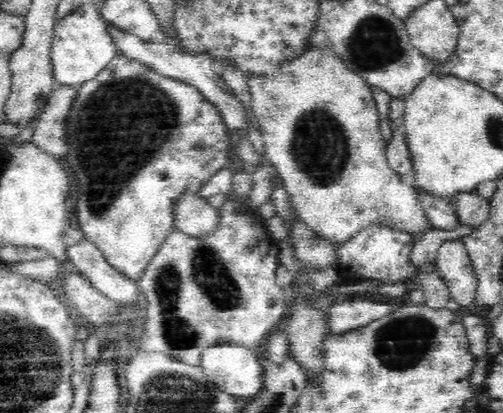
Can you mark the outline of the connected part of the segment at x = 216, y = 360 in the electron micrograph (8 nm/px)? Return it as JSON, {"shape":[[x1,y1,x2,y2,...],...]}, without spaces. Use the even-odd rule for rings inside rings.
{"shape":[[220,341,202,351,199,365,207,379,214,382,222,391,236,397,252,397,263,388,261,362,262,358,254,354,250,348]]}

